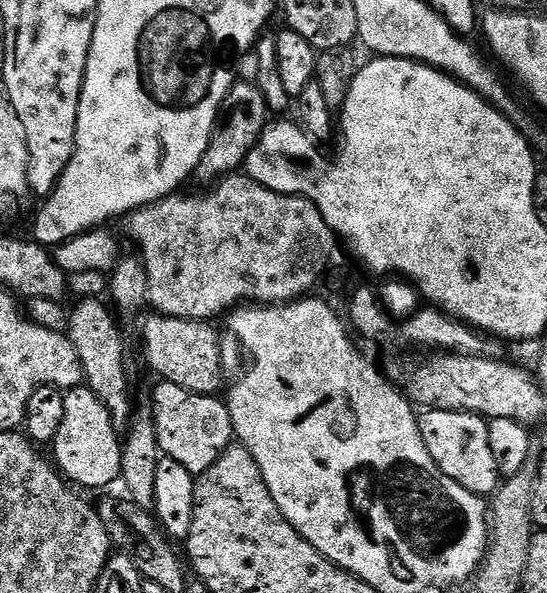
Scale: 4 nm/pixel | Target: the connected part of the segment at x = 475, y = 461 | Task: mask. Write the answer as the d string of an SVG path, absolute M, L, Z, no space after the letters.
M428 410L422 411L419 418L419 431L429 448L429 456L449 476L457 480L461 488L480 496L494 495L501 485L501 475L497 460L493 460L493 448L489 448L488 419L477 414L467 414L464 410Z

